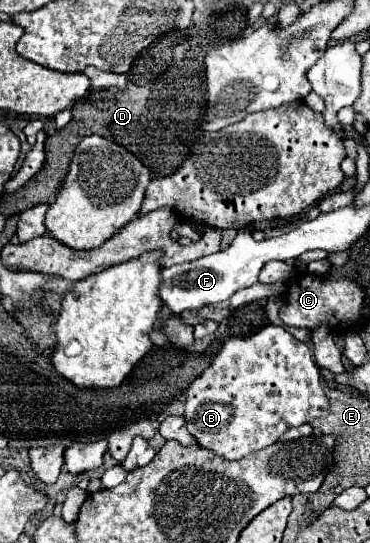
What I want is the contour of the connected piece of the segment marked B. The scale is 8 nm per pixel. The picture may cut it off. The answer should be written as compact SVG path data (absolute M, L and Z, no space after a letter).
M273 324L249 338L227 340L211 366L189 386L185 402L187 430L197 438L199 446L229 460L239 460L251 452L267 448L277 442L279 434L285 430L327 416L327 412L329 402L321 390L319 368L313 362L309 346L293 338L285 328Z

